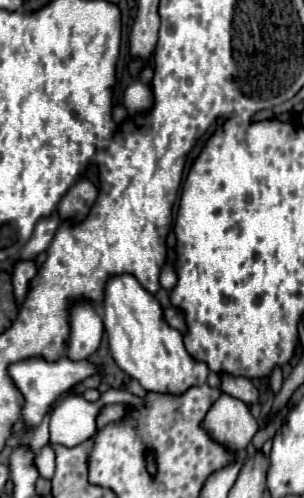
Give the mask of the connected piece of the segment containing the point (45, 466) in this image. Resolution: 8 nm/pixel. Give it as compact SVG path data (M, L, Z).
M46 444L40 452L36 452L36 470L40 472L40 476L44 478L52 478L54 474L54 448L50 444Z

